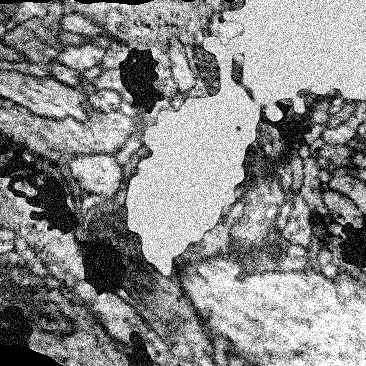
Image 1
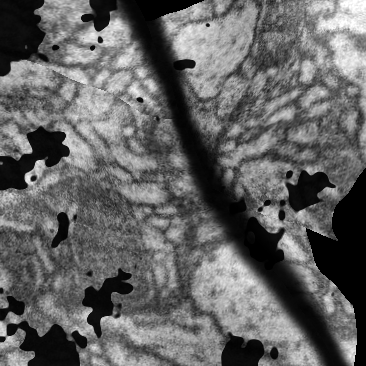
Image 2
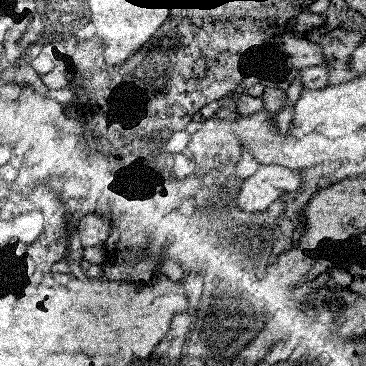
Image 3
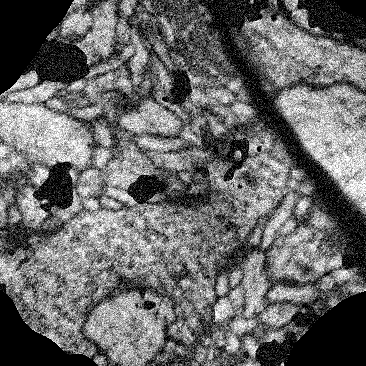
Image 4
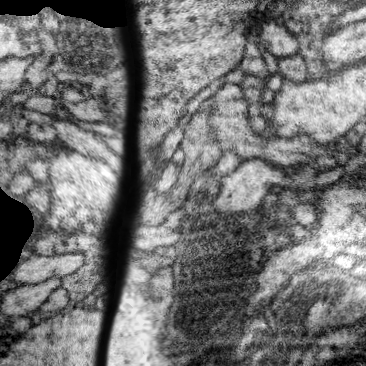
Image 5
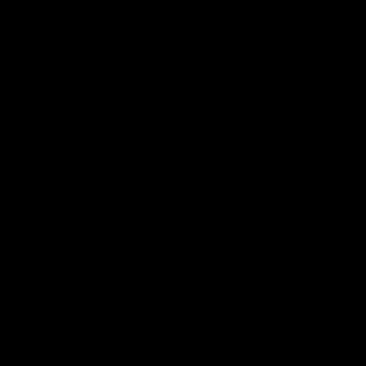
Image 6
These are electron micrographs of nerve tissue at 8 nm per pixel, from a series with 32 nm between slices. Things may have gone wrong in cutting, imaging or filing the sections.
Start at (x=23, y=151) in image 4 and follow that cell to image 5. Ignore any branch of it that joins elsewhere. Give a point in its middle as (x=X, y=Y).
(x=319, y=112)

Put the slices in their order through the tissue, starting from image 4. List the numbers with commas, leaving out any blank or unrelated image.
4, 2, 5, 3, 1

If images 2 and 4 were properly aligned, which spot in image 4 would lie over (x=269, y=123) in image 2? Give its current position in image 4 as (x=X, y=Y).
(x=238, y=315)

